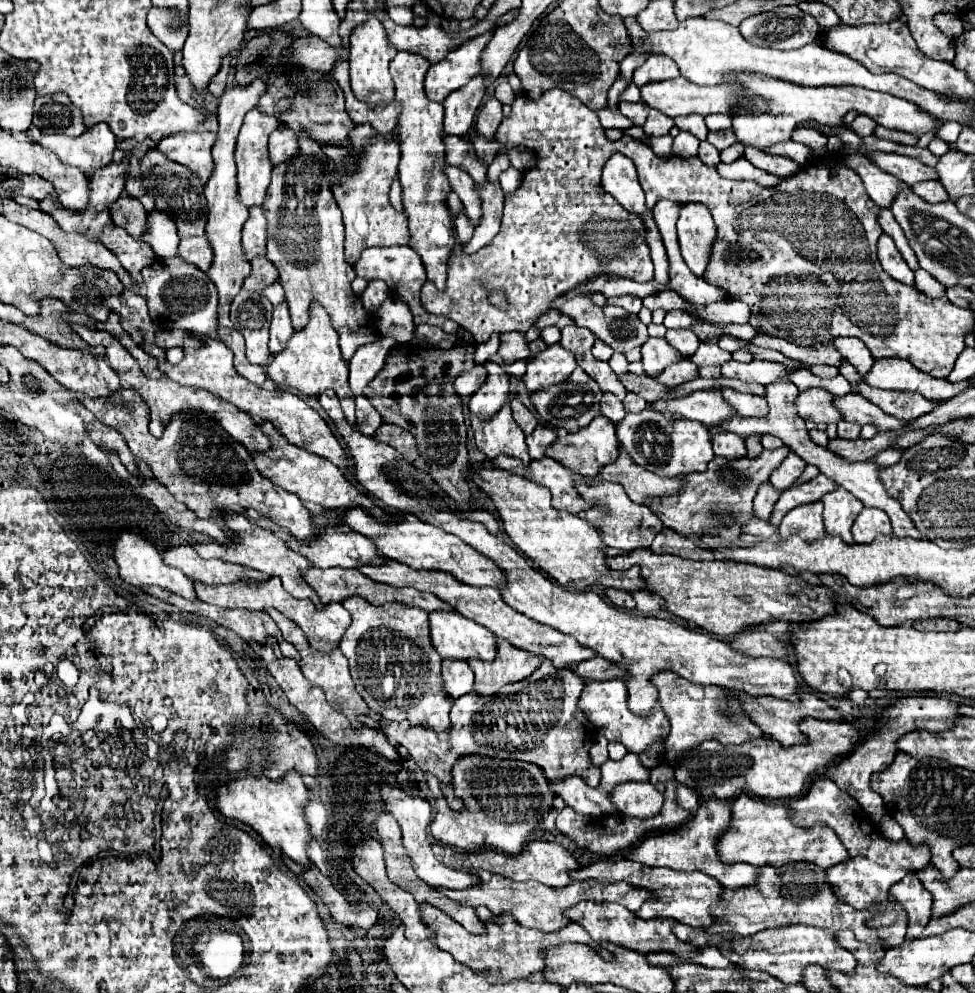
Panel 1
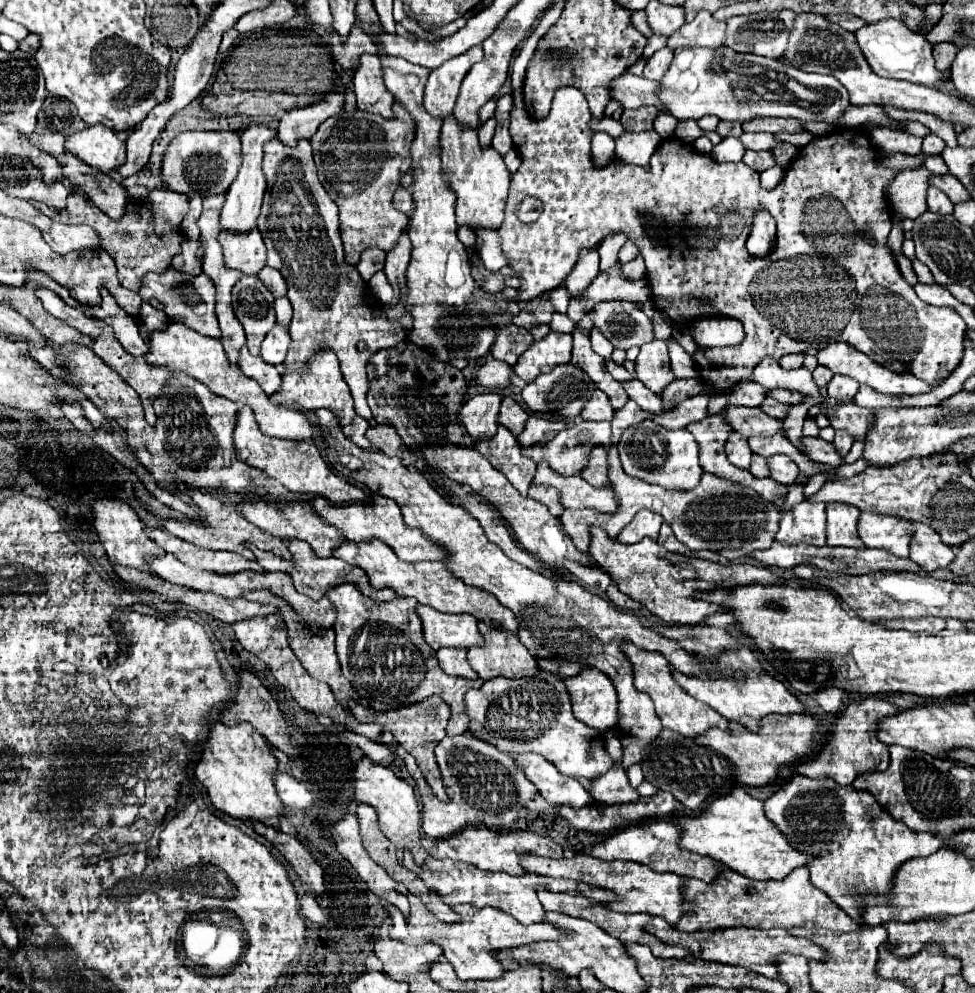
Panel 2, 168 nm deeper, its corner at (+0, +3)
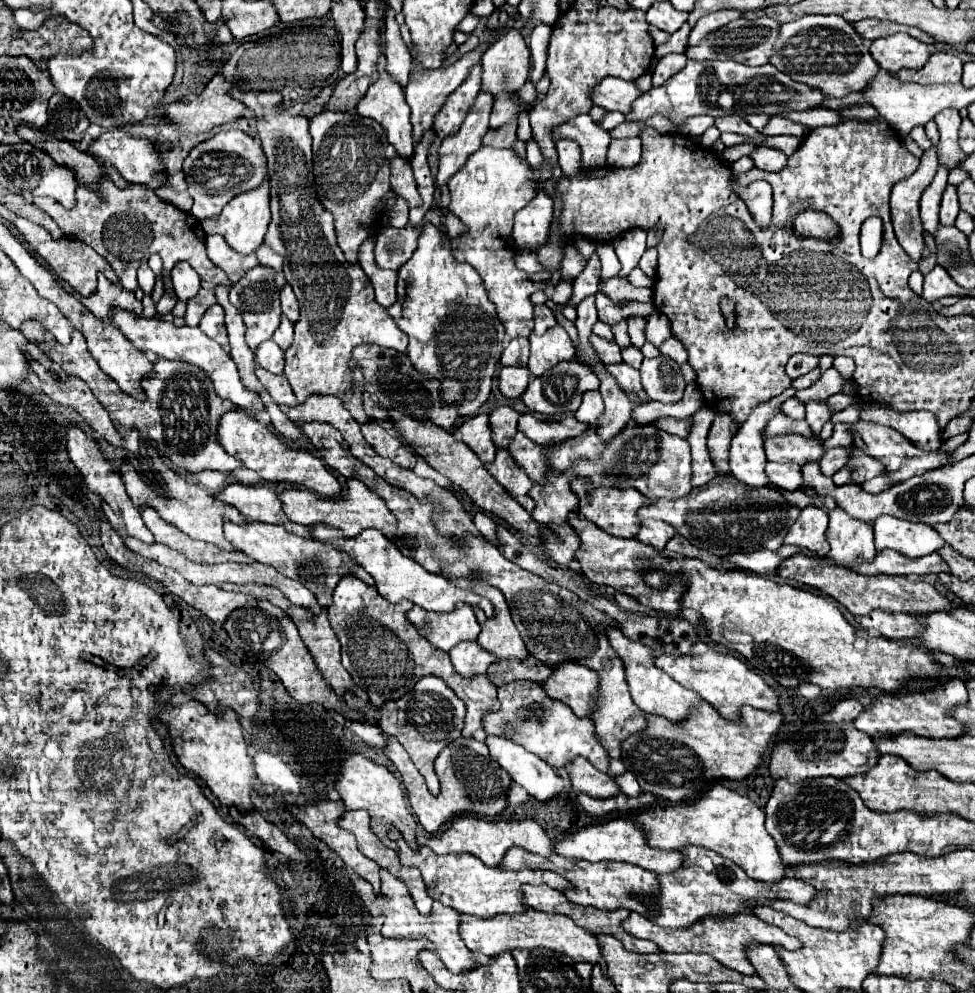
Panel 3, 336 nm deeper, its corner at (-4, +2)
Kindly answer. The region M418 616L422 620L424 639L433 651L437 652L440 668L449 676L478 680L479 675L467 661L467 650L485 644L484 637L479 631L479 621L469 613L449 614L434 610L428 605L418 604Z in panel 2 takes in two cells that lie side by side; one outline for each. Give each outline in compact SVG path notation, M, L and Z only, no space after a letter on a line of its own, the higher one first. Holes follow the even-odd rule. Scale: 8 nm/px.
M418 604L416 609L422 620L424 639L433 651L445 647L469 650L485 644L479 621L473 615L442 613L422 604Z
M445 647L437 652L440 668L449 676L478 680L479 675L467 661L467 649Z

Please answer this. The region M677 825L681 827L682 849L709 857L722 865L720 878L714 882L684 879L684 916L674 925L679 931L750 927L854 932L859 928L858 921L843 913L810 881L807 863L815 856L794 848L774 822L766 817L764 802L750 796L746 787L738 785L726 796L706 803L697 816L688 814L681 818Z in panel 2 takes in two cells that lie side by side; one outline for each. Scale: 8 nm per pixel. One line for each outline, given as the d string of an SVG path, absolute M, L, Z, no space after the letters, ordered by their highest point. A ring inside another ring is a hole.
M741 785L726 796L706 803L697 816L688 814L681 818L677 825L681 827L682 849L719 861L719 864L750 879L782 879L794 869L807 866L815 857L794 848L774 822L766 817L764 802L750 796L748 789Z
M723 865L721 870L720 878L710 883L694 878L684 879L684 916L674 925L676 929L702 932L750 927L760 930L802 928L854 932L860 926L858 921L853 921L849 915L843 913L826 893L816 888L810 881L810 870L807 866L794 869L782 879L765 881L750 879Z

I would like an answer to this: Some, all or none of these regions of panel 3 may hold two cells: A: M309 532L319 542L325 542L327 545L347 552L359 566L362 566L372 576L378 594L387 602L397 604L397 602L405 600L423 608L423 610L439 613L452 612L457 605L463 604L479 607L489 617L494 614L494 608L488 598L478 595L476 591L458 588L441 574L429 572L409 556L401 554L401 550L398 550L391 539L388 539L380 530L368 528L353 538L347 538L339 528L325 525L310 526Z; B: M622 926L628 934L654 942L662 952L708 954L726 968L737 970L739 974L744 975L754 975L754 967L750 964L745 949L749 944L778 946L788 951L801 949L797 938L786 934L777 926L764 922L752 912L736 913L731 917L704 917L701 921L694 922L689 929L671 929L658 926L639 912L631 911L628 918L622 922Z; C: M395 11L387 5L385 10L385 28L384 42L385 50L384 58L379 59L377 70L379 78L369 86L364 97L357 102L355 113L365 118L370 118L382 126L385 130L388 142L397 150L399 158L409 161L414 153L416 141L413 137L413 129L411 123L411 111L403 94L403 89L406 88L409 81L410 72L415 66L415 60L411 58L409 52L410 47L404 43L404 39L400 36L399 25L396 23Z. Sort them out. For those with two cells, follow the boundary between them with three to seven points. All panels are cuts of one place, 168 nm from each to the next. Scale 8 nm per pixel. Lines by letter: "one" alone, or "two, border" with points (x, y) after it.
A: one
B: one
C: two, border (384, 58), (385, 71), (403, 88)

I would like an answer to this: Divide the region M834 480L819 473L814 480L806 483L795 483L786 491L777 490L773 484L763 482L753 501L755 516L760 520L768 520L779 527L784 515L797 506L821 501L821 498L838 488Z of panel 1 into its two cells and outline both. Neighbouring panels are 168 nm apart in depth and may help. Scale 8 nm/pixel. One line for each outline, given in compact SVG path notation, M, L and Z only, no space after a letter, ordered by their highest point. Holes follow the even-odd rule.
M819 473L814 477L814 480L806 483L795 483L791 488L787 488L780 495L778 502L774 505L773 513L770 517L770 522L779 527L784 515L797 506L804 504L811 504L813 502L821 501L821 498L829 492L834 492L838 488L838 484L834 480Z
M769 481L763 482L758 487L758 492L753 501L755 516L760 518L760 520L769 521L774 510L774 505L778 502L781 494L783 494L783 491L777 490Z

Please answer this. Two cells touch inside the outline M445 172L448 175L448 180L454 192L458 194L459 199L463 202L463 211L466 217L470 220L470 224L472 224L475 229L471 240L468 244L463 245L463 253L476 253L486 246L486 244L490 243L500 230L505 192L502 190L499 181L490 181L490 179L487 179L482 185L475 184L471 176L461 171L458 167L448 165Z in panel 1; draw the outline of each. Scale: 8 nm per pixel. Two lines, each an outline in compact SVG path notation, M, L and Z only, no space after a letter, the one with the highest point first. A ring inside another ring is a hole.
M448 165L445 172L454 192L458 194L459 199L463 202L463 211L466 217L470 220L470 224L472 224L474 229L476 229L481 223L482 209L474 180L466 172L455 166Z
M487 179L482 185L475 184L475 187L481 201L481 223L476 227L468 244L463 245L463 253L476 253L490 243L500 230L503 216L505 192L499 181Z

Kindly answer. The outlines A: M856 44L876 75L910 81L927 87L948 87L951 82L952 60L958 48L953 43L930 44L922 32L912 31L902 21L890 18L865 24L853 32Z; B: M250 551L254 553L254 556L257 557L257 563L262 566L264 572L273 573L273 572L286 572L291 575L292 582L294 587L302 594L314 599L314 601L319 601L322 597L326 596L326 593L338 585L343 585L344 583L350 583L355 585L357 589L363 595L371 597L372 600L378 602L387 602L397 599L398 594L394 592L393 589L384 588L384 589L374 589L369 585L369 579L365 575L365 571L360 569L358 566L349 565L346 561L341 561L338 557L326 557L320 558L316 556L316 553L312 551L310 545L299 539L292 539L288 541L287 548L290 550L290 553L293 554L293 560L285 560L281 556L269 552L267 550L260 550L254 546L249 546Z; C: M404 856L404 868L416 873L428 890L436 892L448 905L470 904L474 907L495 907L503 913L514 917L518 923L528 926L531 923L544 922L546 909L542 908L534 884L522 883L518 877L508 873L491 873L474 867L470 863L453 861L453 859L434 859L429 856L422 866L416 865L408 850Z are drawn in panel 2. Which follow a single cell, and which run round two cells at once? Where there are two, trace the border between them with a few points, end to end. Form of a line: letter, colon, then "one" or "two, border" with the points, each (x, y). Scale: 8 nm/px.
A: two, border (933, 44), (932, 54), (935, 65), (939, 69), (949, 69)
B: one
C: one

